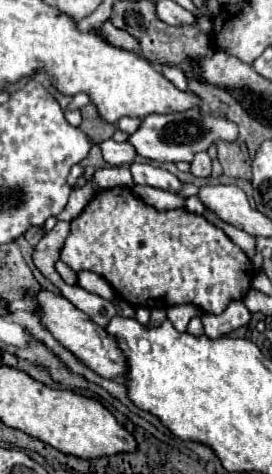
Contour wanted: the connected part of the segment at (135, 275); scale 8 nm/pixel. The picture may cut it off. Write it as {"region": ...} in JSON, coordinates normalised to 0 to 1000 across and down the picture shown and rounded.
{"region":[[[401,397],[357,405],[320,439],[261,468],[261,494],[224,527],[224,549],[268,570],[327,570],[386,586],[423,620],[489,650],[629,650],[702,641],[761,662],[813,662],[857,633],[901,629],[923,612],[930,557],[901,532],[864,519],[820,485],[768,473],[746,456],[702,451],[680,439],[577,447],[511,422],[474,397]]]}

